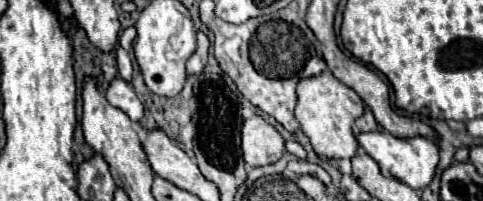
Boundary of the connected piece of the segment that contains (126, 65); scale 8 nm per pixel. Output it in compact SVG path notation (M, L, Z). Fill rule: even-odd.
M117 48L115 50L115 54L117 54L117 70L119 70L119 76L123 78L123 80L131 80L131 72L133 72L133 68L131 68L131 58L129 58L129 52L127 50L123 50L123 48Z

